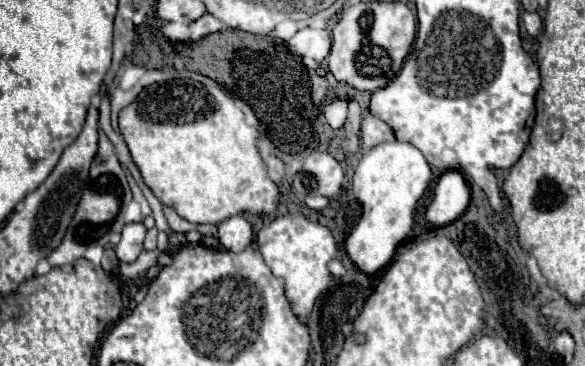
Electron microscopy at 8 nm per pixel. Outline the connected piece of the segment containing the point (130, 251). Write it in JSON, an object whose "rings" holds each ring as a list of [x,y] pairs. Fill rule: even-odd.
{"rings":[[[142,222],[126,224],[122,230],[122,238],[116,246],[118,260],[120,262],[134,262],[138,258],[138,254],[142,252],[144,236],[146,236],[146,226]]]}

